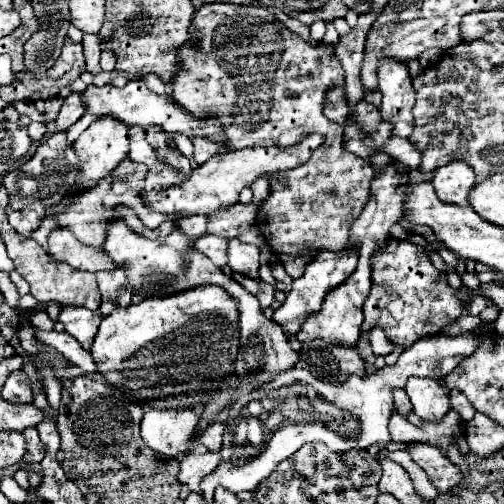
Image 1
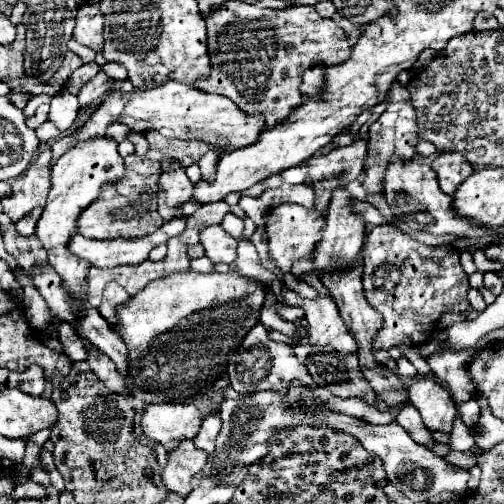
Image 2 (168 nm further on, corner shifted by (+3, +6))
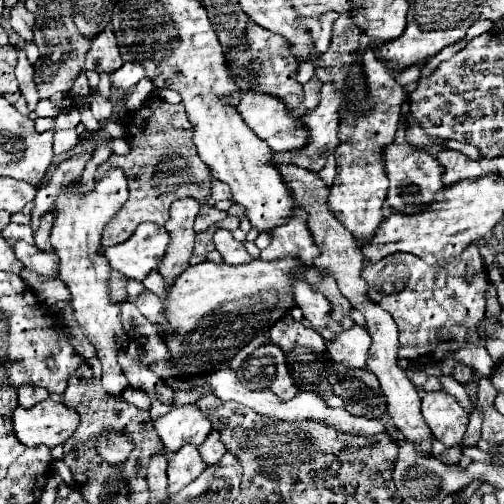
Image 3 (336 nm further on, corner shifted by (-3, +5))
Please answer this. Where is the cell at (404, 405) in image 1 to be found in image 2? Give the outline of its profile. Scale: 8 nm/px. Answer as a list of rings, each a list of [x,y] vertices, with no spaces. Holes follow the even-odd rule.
[[[404,404],[404,406],[398,410],[396,422],[398,422],[416,442],[420,442],[422,446],[432,448],[432,444],[434,444],[432,432],[426,430],[426,426],[424,426],[424,422],[422,422],[418,410],[416,410],[412,404]]]

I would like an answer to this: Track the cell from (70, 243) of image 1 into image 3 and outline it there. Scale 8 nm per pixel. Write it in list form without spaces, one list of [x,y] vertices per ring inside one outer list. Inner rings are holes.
[[[142,223],[130,239],[112,247],[100,247],[100,255],[106,257],[112,269],[122,275],[144,281],[146,275],[158,267],[166,247],[170,243],[170,233],[154,223]]]

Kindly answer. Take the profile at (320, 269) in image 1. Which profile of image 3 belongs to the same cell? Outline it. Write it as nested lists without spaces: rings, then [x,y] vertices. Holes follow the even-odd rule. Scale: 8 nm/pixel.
[[[372,49],[362,55],[362,65],[366,67],[366,81],[370,93],[374,95],[374,111],[362,119],[350,119],[342,115],[340,145],[336,147],[336,179],[330,187],[328,205],[334,217],[354,235],[356,241],[368,243],[384,219],[384,201],[388,191],[388,177],[384,171],[384,147],[394,141],[398,129],[402,103],[406,99],[406,89],[394,81],[390,71],[376,61]]]

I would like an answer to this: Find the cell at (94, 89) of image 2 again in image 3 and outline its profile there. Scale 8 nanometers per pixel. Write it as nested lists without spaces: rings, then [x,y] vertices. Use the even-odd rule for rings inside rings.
[[[124,63],[120,69],[112,71],[110,73],[110,85],[116,89],[116,91],[128,91],[132,89],[140,79],[142,79],[142,67],[138,67],[138,63]]]

